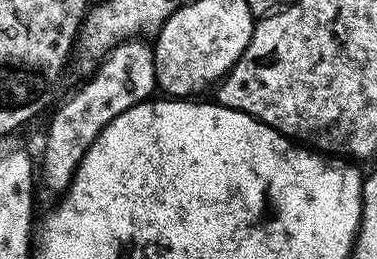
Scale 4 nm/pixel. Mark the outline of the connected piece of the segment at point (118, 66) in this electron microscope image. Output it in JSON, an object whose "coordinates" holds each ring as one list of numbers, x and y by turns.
{"coordinates":[[132,38,112,48,98,61,96,68,99,69,92,74,91,80,85,81,59,109,56,107,50,113,51,125,47,128,47,141,43,144,41,188,52,198,58,198,66,192,81,158,85,158,101,130,105,130,105,126,109,126,117,114,125,114,125,110,156,95,155,49,145,41,143,38]]}

